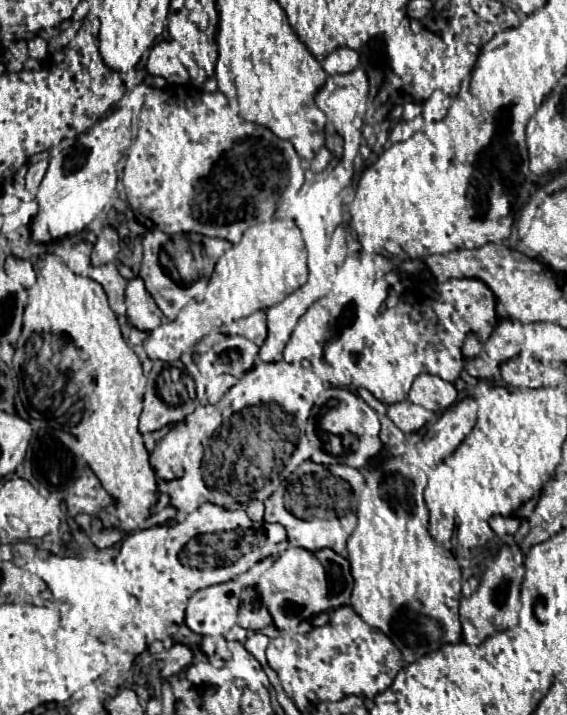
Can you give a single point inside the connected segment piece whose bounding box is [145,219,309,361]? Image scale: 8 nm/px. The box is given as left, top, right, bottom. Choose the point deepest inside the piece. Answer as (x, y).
(270, 262)

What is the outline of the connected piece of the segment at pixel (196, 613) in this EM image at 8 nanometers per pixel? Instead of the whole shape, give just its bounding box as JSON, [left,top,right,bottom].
[185,579,243,635]

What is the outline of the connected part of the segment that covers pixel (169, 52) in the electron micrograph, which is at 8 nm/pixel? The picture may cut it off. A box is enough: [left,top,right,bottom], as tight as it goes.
[147,41,189,83]

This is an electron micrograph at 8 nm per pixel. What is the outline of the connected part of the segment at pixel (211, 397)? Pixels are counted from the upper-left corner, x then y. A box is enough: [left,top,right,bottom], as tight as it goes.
[207,375,233,405]

